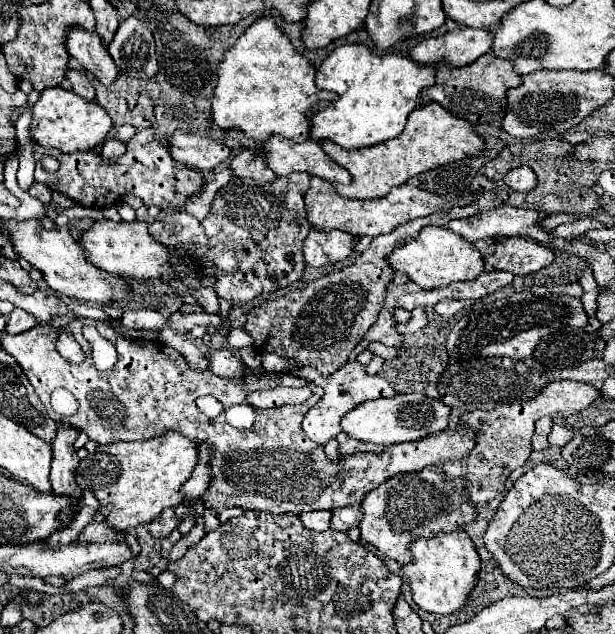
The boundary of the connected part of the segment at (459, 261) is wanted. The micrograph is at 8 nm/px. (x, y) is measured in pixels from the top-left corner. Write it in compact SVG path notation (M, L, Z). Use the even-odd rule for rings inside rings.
M425 226L421 228L417 238L411 238L401 246L397 246L387 256L387 264L393 268L393 272L405 274L411 282L419 284L423 290L433 290L433 288L449 286L453 282L473 280L485 268L483 256L471 242L449 232L447 228L437 228L437 226Z

